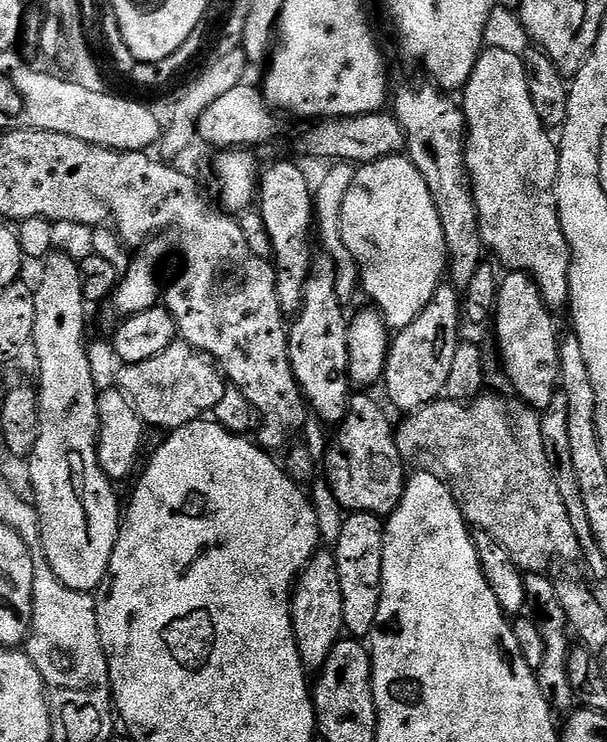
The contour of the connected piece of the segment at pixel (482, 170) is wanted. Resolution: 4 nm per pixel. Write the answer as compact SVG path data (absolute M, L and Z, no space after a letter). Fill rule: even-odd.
M485 47L474 66L472 76L462 89L462 107L468 123L468 147L464 161L468 163L468 176L472 179L472 193L478 206L485 249L491 255L493 252L497 256L493 257L505 269L527 272L534 277L549 309L567 309L572 299L572 253L568 251L568 243L560 225L560 211L556 205L560 149L553 133L544 127L542 119L538 118L534 110L530 86L529 69L523 55Z

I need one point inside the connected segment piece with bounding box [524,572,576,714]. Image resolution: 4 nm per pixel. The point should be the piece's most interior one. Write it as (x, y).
(553, 678)

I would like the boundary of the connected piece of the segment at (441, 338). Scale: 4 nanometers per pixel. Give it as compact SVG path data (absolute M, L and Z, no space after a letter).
M444 282L426 306L426 310L422 310L422 314L410 326L399 329L395 333L388 350L388 364L384 367L382 384L388 387L388 396L392 399L393 406L401 408L404 414L417 412L418 409L424 408L433 400L439 400L445 395L450 370L454 363L454 354L462 342L460 316L462 320L461 293L451 283Z

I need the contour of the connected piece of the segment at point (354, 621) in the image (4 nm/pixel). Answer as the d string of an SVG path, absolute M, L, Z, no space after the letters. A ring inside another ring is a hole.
M354 512L344 517L340 537L334 545L338 578L342 582L344 627L353 637L368 638L376 630L378 602L382 598L382 558L386 524L369 512Z

